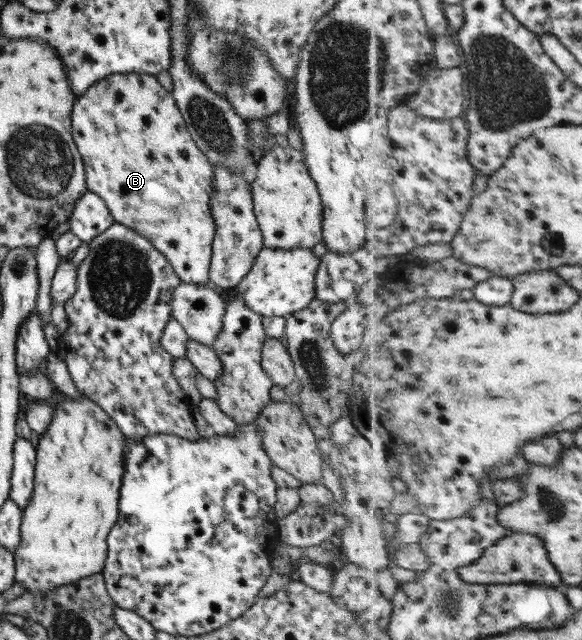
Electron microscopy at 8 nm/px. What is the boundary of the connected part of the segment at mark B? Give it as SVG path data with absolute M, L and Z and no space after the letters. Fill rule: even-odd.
M140 72L108 74L104 78L91 83L86 91L73 100L71 107L71 137L79 151L83 168L85 171L85 184L89 192L100 196L104 201L113 221L125 225L128 229L135 231L139 236L145 237L157 249L172 266L174 273L182 283L206 284L209 259L211 258L211 241L214 237L215 223L209 208L210 194L213 188L213 169L207 157L196 147L187 133L187 127L182 119L180 111L175 106L171 92L162 88L154 75Z

